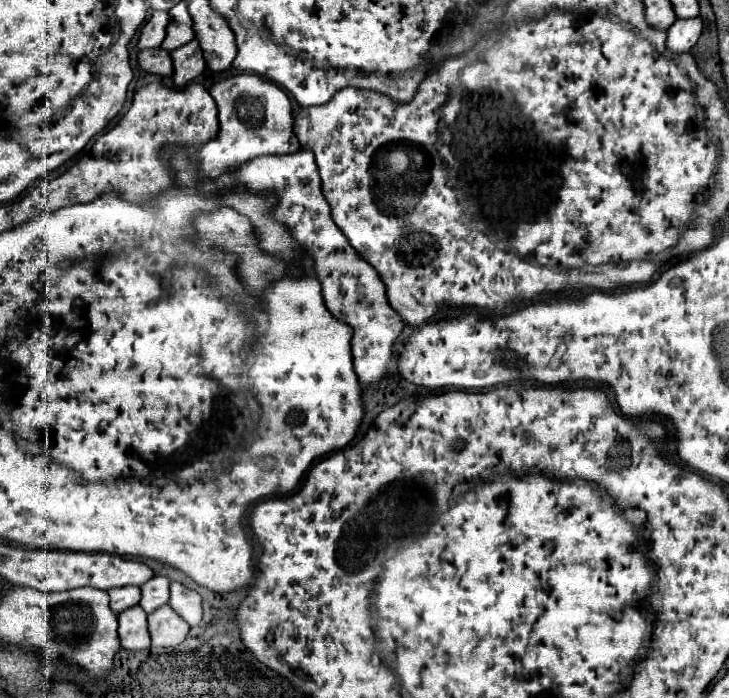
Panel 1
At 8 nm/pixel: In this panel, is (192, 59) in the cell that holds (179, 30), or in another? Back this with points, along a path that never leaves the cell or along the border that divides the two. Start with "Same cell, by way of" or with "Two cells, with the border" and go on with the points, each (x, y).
Two cells, with the border (170, 53), (172, 51), (175, 51), (176, 49), (179, 49), (180, 47), (183, 47), (186, 43), (190, 43), (190, 41), (193, 41), (195, 38)

